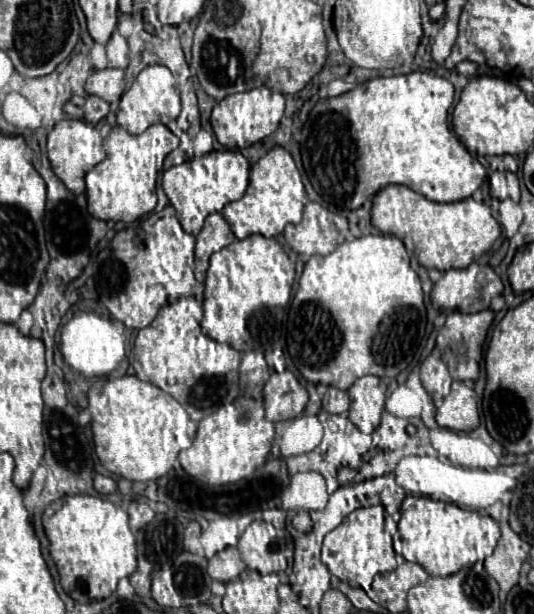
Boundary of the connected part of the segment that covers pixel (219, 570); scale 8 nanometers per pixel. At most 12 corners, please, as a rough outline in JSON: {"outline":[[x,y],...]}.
{"outline":[[225,548],[209,560],[209,576],[235,580],[243,570],[237,548]]}

